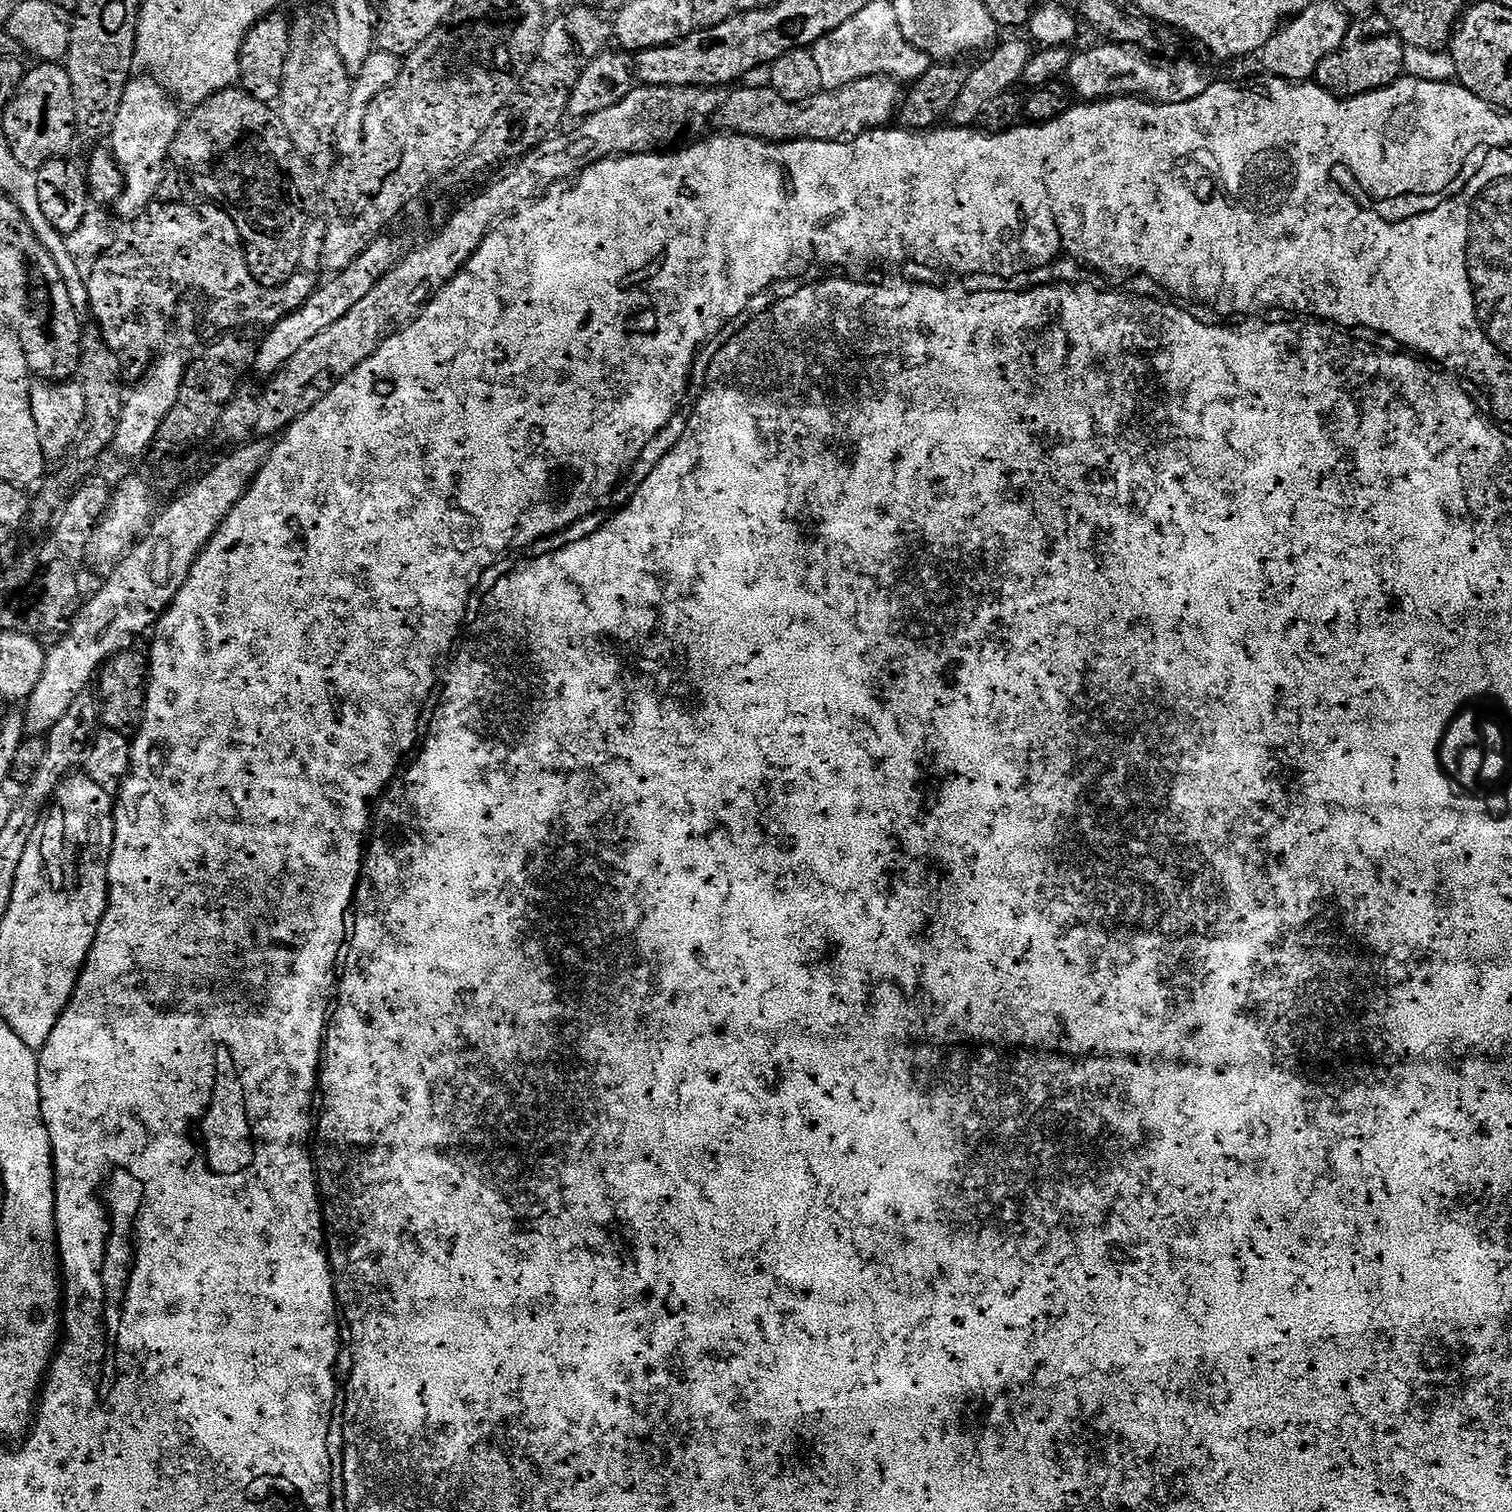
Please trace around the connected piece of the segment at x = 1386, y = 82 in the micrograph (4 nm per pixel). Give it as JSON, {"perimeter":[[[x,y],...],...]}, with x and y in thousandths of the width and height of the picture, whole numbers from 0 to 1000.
{"perimeter":[[[907,9],[904,12],[897,13],[892,18],[886,32],[872,44],[869,53],[884,65],[911,61],[911,59],[918,58],[923,53],[926,52],[929,47],[929,34],[930,35],[929,30],[918,17],[918,14],[912,9]]]}

